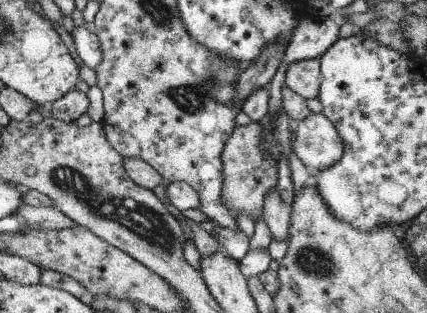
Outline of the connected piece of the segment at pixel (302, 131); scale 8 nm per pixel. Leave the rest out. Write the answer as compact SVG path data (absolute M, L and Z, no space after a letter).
M310 113L294 127L294 153L311 173L330 168L342 158L342 138L322 113Z

